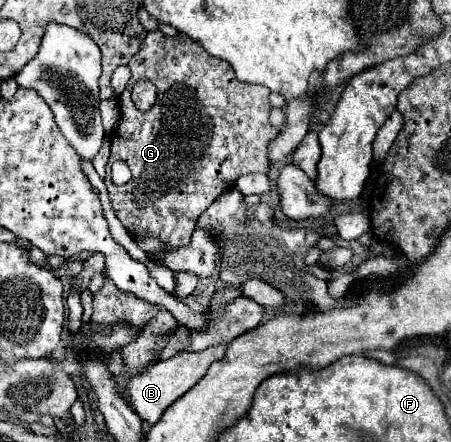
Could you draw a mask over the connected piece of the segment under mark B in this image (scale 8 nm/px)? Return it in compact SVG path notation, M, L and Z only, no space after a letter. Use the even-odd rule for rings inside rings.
M222 341L218 345L212 345L204 351L194 351L194 353L178 353L166 361L156 361L148 371L140 373L140 375L134 375L130 381L128 381L128 401L132 405L132 409L144 419L148 421L150 425L154 425L162 413L174 403L178 401L188 389L192 389L208 371L208 367L214 363L214 361L220 361L224 355L226 355L226 349L228 349L228 343Z

